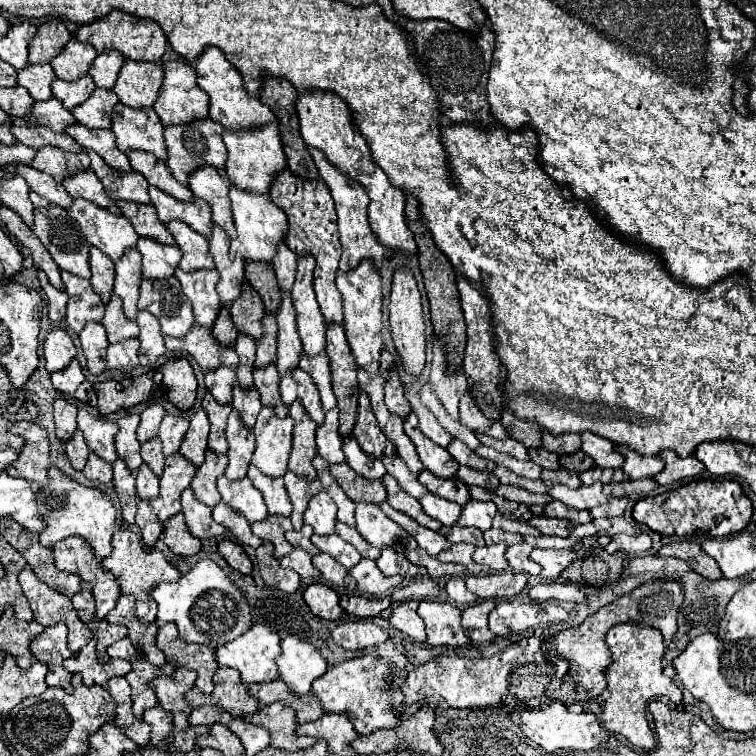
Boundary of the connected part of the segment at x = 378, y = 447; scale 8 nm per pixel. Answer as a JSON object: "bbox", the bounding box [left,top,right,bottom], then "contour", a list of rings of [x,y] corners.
{"bbox":[353,391,395,459],"contour":[[[365,391],[359,393],[359,411],[357,411],[355,427],[353,427],[353,437],[357,439],[361,449],[365,453],[373,455],[373,457],[381,459],[383,455],[393,455],[395,453],[395,445],[391,443],[391,439],[379,427],[375,415],[371,411],[369,395]]]}

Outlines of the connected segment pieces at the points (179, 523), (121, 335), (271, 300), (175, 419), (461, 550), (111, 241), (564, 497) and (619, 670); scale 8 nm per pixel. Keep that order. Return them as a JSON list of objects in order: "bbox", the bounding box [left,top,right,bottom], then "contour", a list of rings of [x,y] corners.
[{"bbox":[161,513,201,555],"contour":[[[183,513],[173,515],[171,519],[167,519],[163,523],[163,533],[161,533],[161,541],[177,555],[195,555],[201,549],[201,541],[195,539],[185,525]]]},{"bbox":[101,295,139,343],"contour":[[[111,295],[109,303],[105,305],[105,317],[103,317],[101,323],[103,323],[105,331],[107,331],[109,343],[117,343],[121,339],[129,339],[129,337],[137,337],[139,335],[137,323],[123,315],[121,299],[117,295]]]},{"bbox":[245,261,281,313],"contour":[[[245,261],[245,277],[261,295],[265,311],[275,313],[281,303],[281,289],[277,285],[273,265],[263,261]]]},{"bbox":[159,415,189,455],"contour":[[[165,415],[159,427],[159,439],[163,441],[163,453],[171,455],[179,449],[181,439],[189,427],[189,419],[183,415]]]},{"bbox":[437,543,483,575],"contour":[[[455,543],[455,545],[451,545],[447,551],[441,551],[441,553],[437,555],[437,559],[439,559],[439,561],[461,563],[461,565],[467,567],[469,575],[479,575],[479,573],[483,571],[483,567],[473,561],[473,557],[471,557],[473,551],[475,551],[475,545],[471,545],[471,543]]]},{"bbox":[69,199,139,261],"contour":[[[73,199],[69,215],[79,223],[87,241],[99,247],[105,255],[117,261],[127,247],[135,247],[139,235],[123,215],[113,215],[107,209],[87,199]]]},{"bbox":[549,483,607,509],"contour":[[[555,483],[551,489],[549,489],[549,495],[561,503],[565,503],[567,507],[573,507],[573,509],[593,509],[597,505],[603,505],[607,503],[607,497],[603,495],[601,491],[601,483],[595,483],[595,485],[581,485],[579,489],[569,489],[567,485],[563,483]]]},{"bbox":[603,623,679,751],"contour":[[[623,623],[615,625],[607,633],[607,645],[613,657],[613,665],[607,669],[607,689],[609,699],[603,705],[603,725],[609,733],[623,735],[635,749],[651,751],[655,747],[653,733],[645,719],[645,707],[649,701],[657,699],[659,695],[679,693],[677,685],[663,675],[661,659],[665,653],[663,635],[655,627],[643,627],[639,623]]]}]

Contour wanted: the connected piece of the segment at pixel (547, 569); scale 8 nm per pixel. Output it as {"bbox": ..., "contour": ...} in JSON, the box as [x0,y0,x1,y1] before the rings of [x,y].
{"bbox":[529,549,577,577],"contour":[[[533,549],[529,557],[543,567],[541,577],[557,577],[577,559],[577,553],[573,549]]]}

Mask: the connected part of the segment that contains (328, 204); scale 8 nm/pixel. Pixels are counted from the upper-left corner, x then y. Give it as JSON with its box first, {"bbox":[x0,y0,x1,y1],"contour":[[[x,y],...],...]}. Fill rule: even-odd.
{"bbox":[269,169,343,323],"contour":[[[283,169],[275,175],[271,189],[269,189],[269,197],[287,215],[287,225],[289,225],[287,235],[285,235],[287,247],[291,251],[295,251],[297,255],[311,253],[317,261],[313,285],[315,285],[317,301],[319,301],[321,313],[325,315],[325,321],[341,323],[343,305],[341,305],[341,295],[335,287],[335,273],[337,273],[337,265],[339,265],[339,257],[341,257],[341,243],[339,243],[339,233],[337,233],[337,215],[333,209],[333,197],[327,189],[327,185],[321,179],[309,181],[309,179],[295,175],[289,169]]]}

